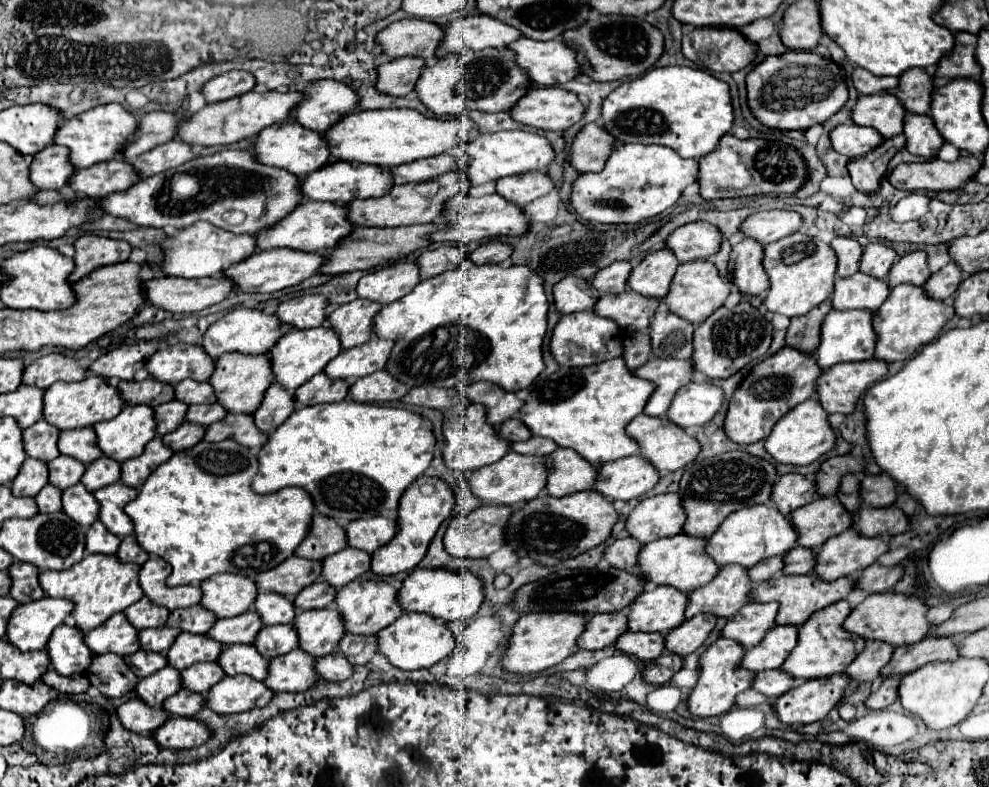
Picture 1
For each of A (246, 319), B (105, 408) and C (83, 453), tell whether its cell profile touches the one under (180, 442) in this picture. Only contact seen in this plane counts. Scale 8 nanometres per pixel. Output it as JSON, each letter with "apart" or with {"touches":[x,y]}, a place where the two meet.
{"A":"apart","B":"apart","C":"apart"}

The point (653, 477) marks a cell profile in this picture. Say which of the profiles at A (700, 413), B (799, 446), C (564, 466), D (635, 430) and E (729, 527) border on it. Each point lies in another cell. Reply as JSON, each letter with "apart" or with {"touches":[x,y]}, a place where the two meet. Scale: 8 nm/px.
{"A":"apart","B":"apart","C":{"touches":[598,477]},"D":{"touches":[651,462]},"E":"apart"}

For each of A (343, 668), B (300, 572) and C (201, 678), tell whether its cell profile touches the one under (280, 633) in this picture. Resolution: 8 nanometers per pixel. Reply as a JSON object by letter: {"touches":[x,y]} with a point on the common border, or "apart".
{"A":"apart","B":"apart","C":"apart"}

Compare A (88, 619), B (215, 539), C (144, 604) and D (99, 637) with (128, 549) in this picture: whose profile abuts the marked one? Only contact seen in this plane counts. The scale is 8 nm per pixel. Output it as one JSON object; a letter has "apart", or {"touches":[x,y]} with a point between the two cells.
{"A":{"touches":[127,561]},"B":{"touches":[141,546]},"C":"apart","D":"apart"}

